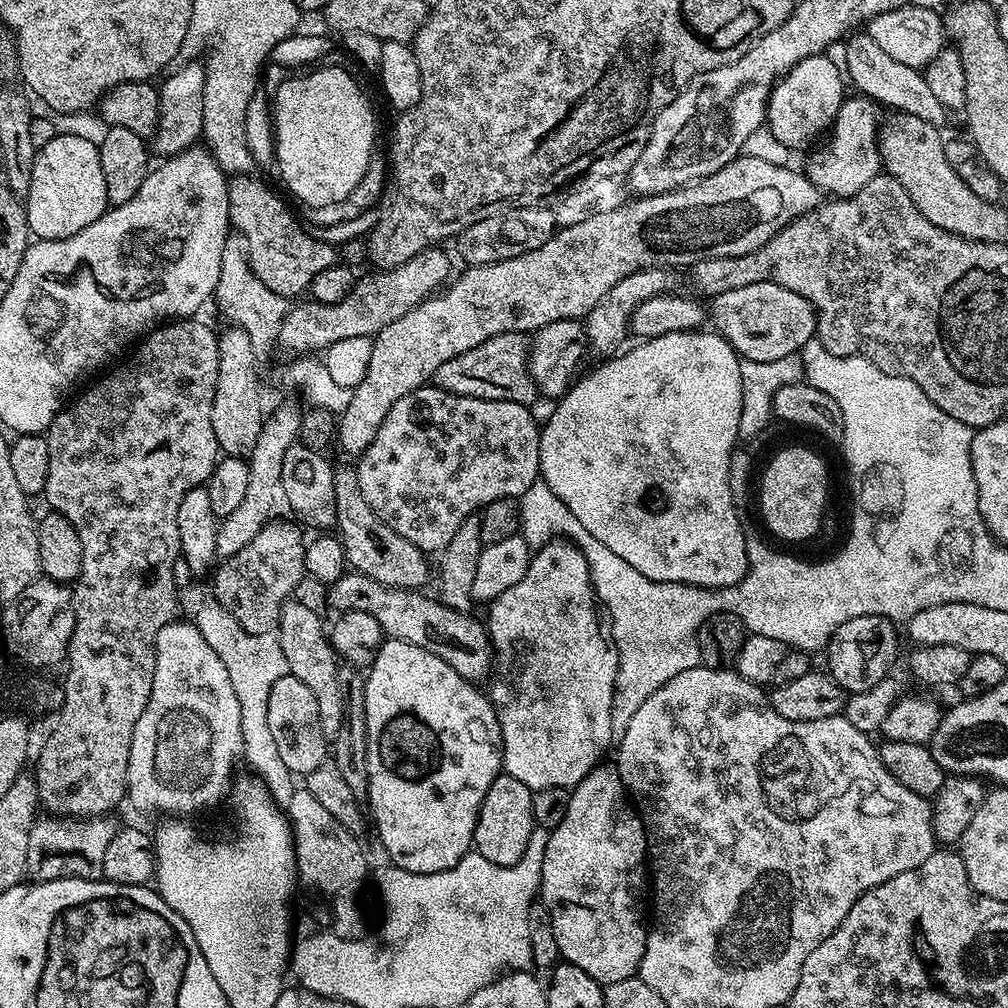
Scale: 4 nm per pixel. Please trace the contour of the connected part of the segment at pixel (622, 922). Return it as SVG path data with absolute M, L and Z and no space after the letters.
M604 762L571 789L565 817L548 833L542 858L539 899L548 907L558 950L567 963L586 970L601 986L637 975L646 950L646 853L648 839L618 770Z

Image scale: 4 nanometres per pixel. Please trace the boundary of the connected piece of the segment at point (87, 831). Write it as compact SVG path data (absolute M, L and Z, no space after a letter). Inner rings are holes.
M93 816L91 818L40 818L28 831L30 842L26 850L28 863L27 875L33 881L61 880L63 876L76 876L79 880L99 881L103 877L102 858L106 854L106 846L110 846L110 838L118 830L118 824L108 816Z

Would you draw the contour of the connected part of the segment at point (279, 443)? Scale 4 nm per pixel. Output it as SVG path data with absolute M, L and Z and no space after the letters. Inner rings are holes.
M280 404L276 409L267 413L262 434L258 434L258 442L254 450L246 457L250 470L248 483L243 501L231 514L226 514L216 525L216 558L217 561L228 560L242 546L248 546L254 537L273 519L272 511L276 508L276 500L282 496L282 462L286 458L286 450L297 443L300 435L300 419L302 408L296 404Z

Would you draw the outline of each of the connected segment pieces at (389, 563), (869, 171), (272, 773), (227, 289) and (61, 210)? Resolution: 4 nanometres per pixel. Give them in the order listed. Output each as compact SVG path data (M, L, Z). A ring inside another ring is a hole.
M337 465L334 476L335 520L336 532L343 542L343 550L347 556L347 565L353 570L394 588L418 590L425 587L428 578L428 562L422 554L423 549L409 539L402 538L394 530L390 530L370 508L362 495L358 483L357 472L353 465Z
M861 94L849 95L838 110L836 120L827 133L824 145L808 160L805 175L827 195L839 198L852 196L874 177L881 175L880 145L878 133L882 119L876 113L878 104ZM828 140L828 141L827 141Z
M215 598L204 600L196 608L194 617L196 629L210 642L210 650L222 658L227 673L230 674L230 686L234 686L234 695L238 698L238 710L242 712L242 738L244 739L243 755L248 756L251 771L259 776L266 790L277 805L287 806L290 798L298 791L297 777L286 768L278 754L269 727L266 726L266 708L270 690L274 682L289 673L286 666L286 654L282 654L279 639L273 633L250 634L238 626L234 614L226 610Z
M229 235L226 246L222 250L222 270L218 274L218 286L214 304L220 307L220 312L229 321L231 327L241 328L250 336L250 342L257 350L273 347L281 322L290 307L289 301L283 296L274 294L270 286L265 286L254 274L248 261L248 250L244 247L239 235Z
M58 134L46 146L36 150L34 174L30 174L30 190L26 197L28 230L42 240L61 240L86 230L90 222L98 222L110 205L106 194L106 177L102 174L97 141L84 136Z

